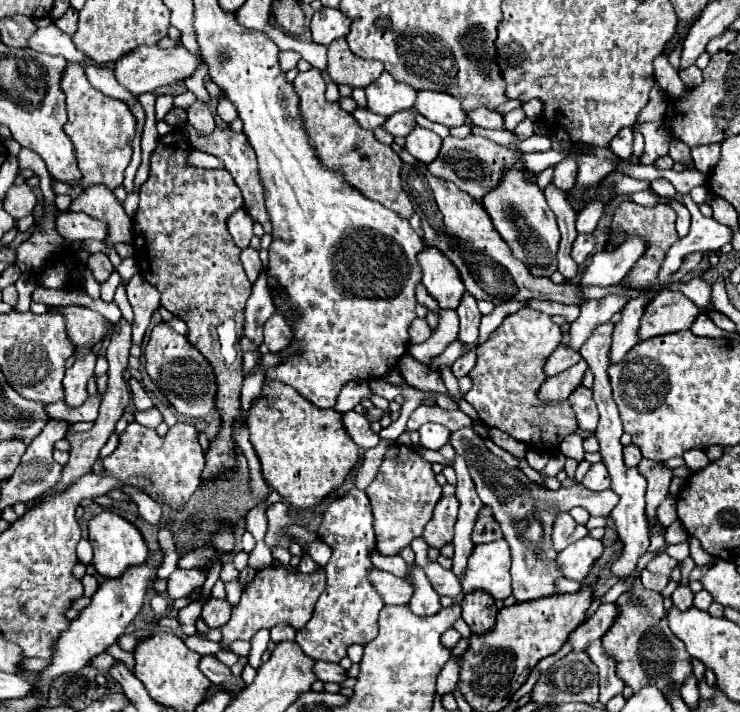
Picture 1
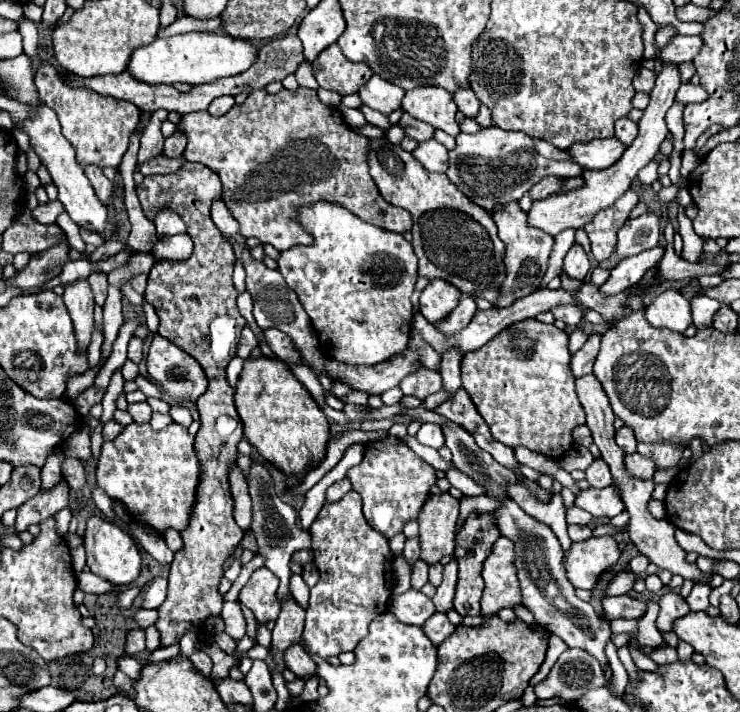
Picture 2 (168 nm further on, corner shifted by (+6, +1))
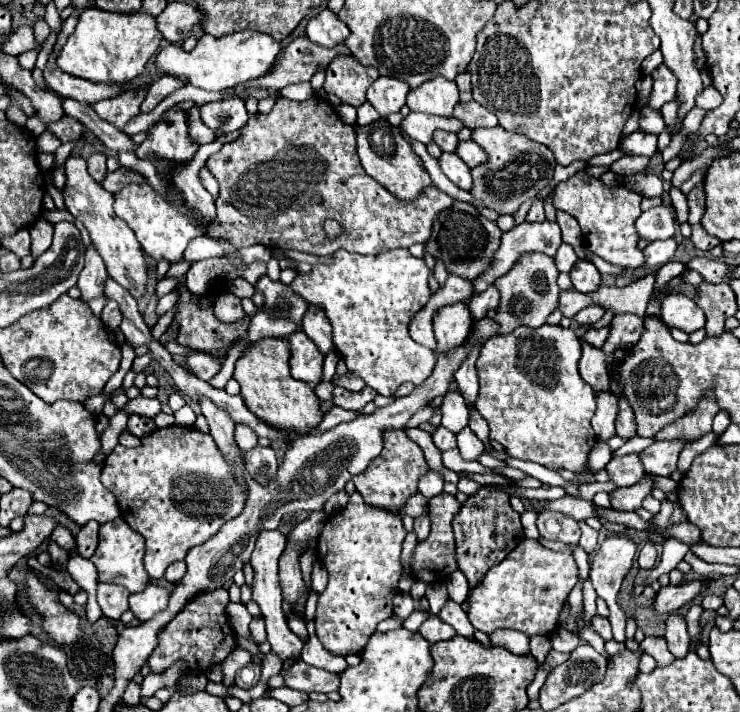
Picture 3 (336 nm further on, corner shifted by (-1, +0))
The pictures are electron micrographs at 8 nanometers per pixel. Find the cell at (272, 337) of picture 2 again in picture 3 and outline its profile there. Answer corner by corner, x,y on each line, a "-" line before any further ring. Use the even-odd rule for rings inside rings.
303,330
289,336
291,344
291,376
307,382
307,384
319,384
323,380
323,358
325,354
315,346
313,340
307,338

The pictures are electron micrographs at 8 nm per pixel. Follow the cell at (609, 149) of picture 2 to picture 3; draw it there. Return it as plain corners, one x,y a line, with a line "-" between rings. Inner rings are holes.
633,132
631,136
627,136
621,144
621,148
627,154
639,154
639,156
653,156
657,152
657,134
649,134
649,132

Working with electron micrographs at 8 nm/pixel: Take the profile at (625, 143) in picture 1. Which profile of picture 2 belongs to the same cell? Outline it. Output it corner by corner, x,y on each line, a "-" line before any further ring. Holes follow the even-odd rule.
628,117
618,119
618,123
616,123
616,133
614,133
614,137
616,137
618,141
622,141
624,145
630,145
630,143
634,141
636,133
638,133
638,127
636,127
634,121
630,121

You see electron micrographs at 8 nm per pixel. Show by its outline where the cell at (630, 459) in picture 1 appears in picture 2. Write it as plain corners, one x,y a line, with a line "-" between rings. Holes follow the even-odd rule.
622,427
616,431
616,443
618,447
622,447
622,451
626,451
626,455
632,455
636,451
636,437
630,427

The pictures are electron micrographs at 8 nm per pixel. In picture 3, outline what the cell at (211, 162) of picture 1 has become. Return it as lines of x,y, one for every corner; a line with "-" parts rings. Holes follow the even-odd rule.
121,168
121,170
117,170
117,172
107,172
107,174
105,174
105,180
101,180
101,186
103,186
107,192
115,194
115,192
119,192
125,184
129,184
129,182
133,182
133,180
141,180
141,176
139,176
139,174
129,174
129,172
125,172
125,170

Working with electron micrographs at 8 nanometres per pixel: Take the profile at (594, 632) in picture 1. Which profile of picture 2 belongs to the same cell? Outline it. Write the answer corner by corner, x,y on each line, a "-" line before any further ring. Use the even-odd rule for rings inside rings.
620,595
620,597
604,597
602,599
602,619
604,621
614,621
618,617
624,617
624,619
636,619
636,617
642,617
646,613
646,603
644,601
638,601
630,595

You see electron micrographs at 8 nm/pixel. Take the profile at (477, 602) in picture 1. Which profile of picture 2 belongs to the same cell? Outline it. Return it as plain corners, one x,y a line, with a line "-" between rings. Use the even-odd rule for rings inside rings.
482,513
482,515
470,515
468,521
464,523
464,527
460,529
460,533
456,535
456,559
458,559
458,585
456,585
456,597
454,597
454,609
466,617
480,617
480,599
482,599
482,589
484,589
484,581
480,577
482,571
482,563
486,561
486,557
490,555
490,549
494,545
494,541
500,537
498,527
494,525
494,519
490,513

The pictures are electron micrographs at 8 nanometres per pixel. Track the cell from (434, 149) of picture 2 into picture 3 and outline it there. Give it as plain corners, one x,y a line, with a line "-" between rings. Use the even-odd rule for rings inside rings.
443,154
439,158
439,166
455,186
459,186
461,190
471,190
471,184
473,184
471,170
465,166
465,162
457,154

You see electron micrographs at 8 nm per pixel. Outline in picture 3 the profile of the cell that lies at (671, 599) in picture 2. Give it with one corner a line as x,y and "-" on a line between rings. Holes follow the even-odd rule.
673,614
667,620
667,648
675,658
685,658
689,652
689,634
687,634
687,624
679,614

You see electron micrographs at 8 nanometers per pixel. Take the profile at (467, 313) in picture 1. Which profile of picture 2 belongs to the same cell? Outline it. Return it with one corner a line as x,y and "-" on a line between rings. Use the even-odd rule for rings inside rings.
452,347
452,351
448,351
446,355
442,355
442,381
444,381
444,389
448,389
450,393
456,393
460,389
460,361
462,361
462,353
456,351
458,347

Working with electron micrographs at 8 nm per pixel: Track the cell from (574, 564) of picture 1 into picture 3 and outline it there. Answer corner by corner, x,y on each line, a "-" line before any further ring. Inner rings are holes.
625,536
607,538
593,554
593,566
589,578
609,610
609,622
613,626
613,638
617,642
625,642
625,612
617,606
617,592
621,588
623,578
633,566
633,558
637,554
637,544

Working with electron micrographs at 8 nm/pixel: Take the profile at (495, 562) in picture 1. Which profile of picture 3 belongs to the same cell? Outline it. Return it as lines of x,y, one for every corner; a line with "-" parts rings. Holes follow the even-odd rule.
523,540
503,562
489,568
481,584
469,592
467,616
475,630
491,636
499,628
511,628
525,636
549,636
559,624
561,608
575,586
573,554
553,552
537,540

